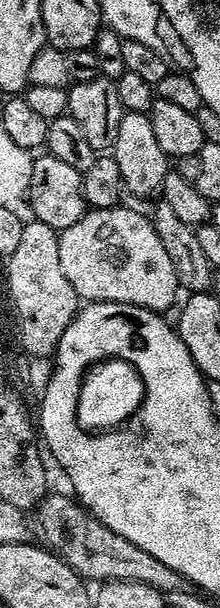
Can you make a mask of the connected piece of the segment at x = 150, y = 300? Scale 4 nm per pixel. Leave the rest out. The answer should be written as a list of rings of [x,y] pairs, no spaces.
[[[118,206],[116,208],[89,208],[75,226],[60,229],[59,266],[63,266],[63,274],[67,274],[67,282],[75,290],[78,298],[85,302],[123,302],[143,306],[152,312],[164,313],[173,303],[176,305],[179,285],[175,266],[168,257],[159,234],[153,228],[152,219],[133,208]]]

